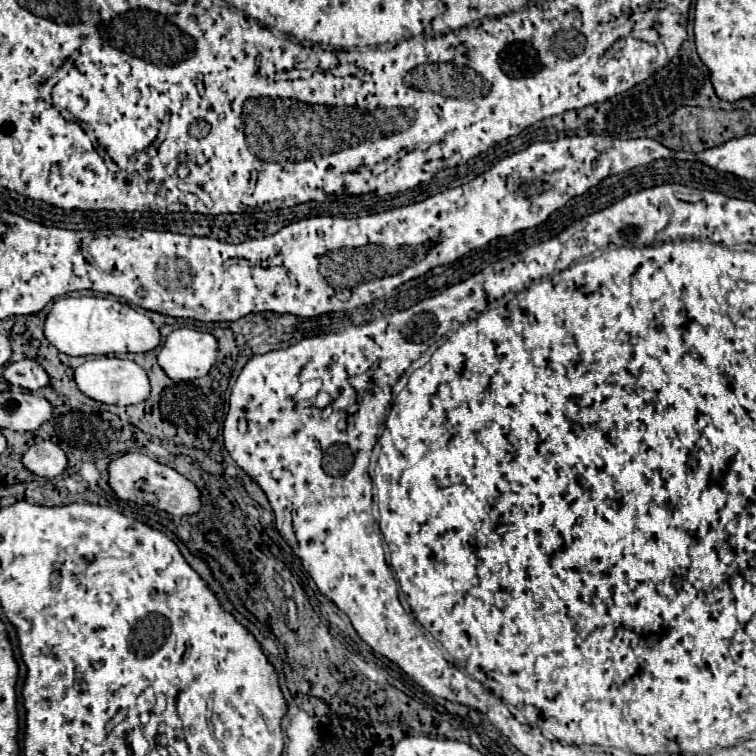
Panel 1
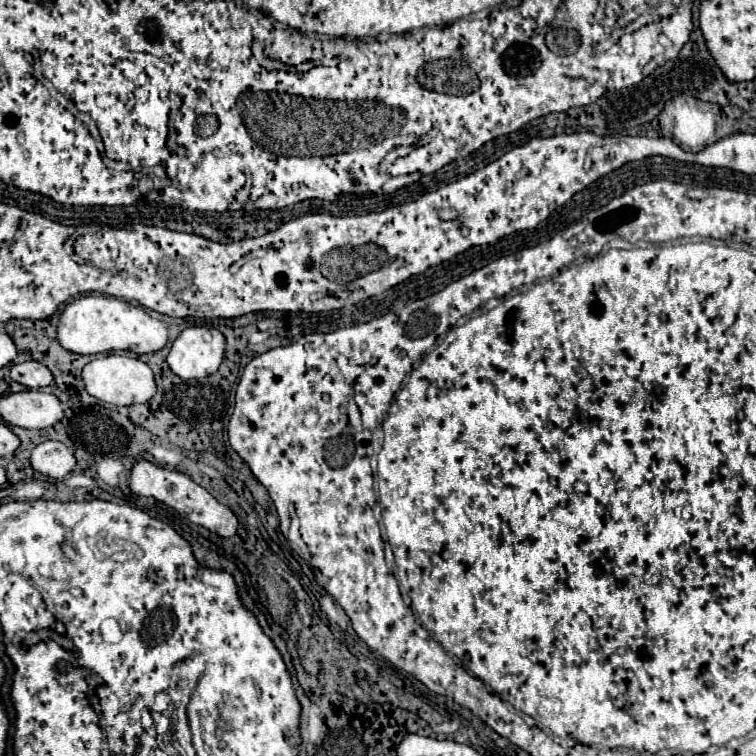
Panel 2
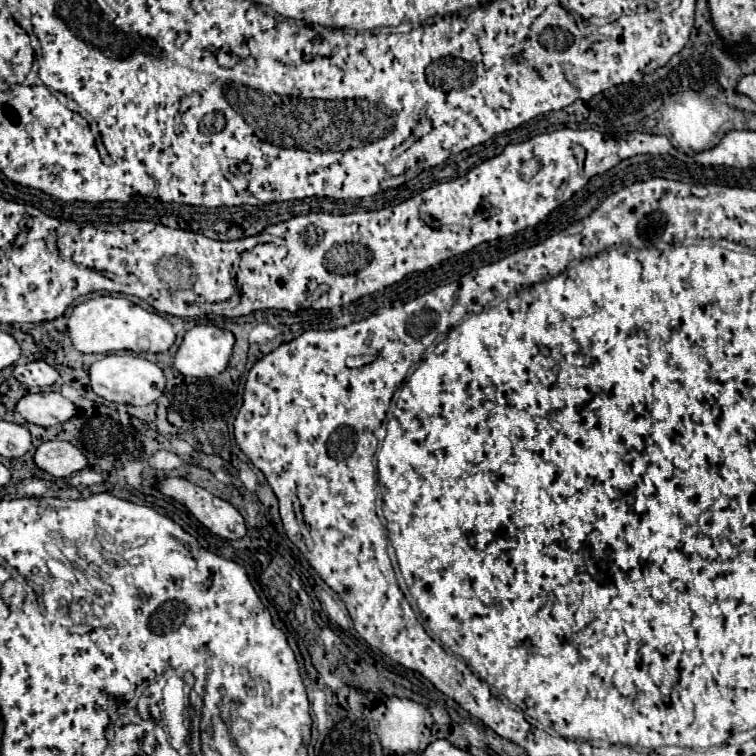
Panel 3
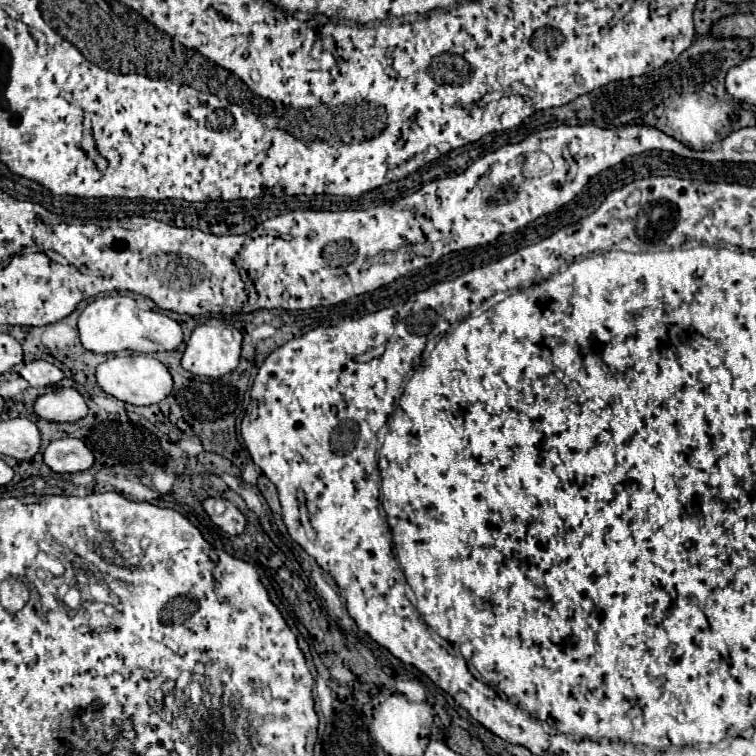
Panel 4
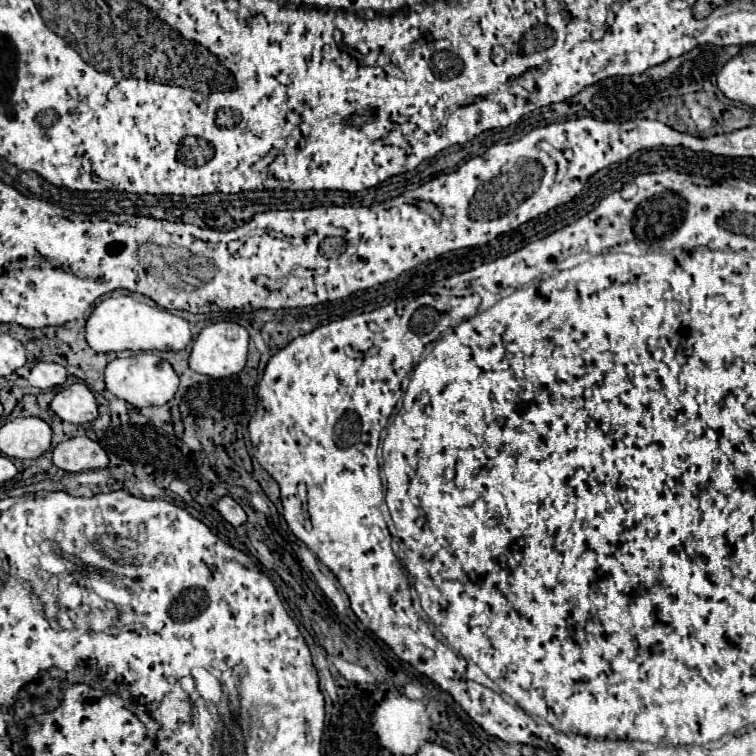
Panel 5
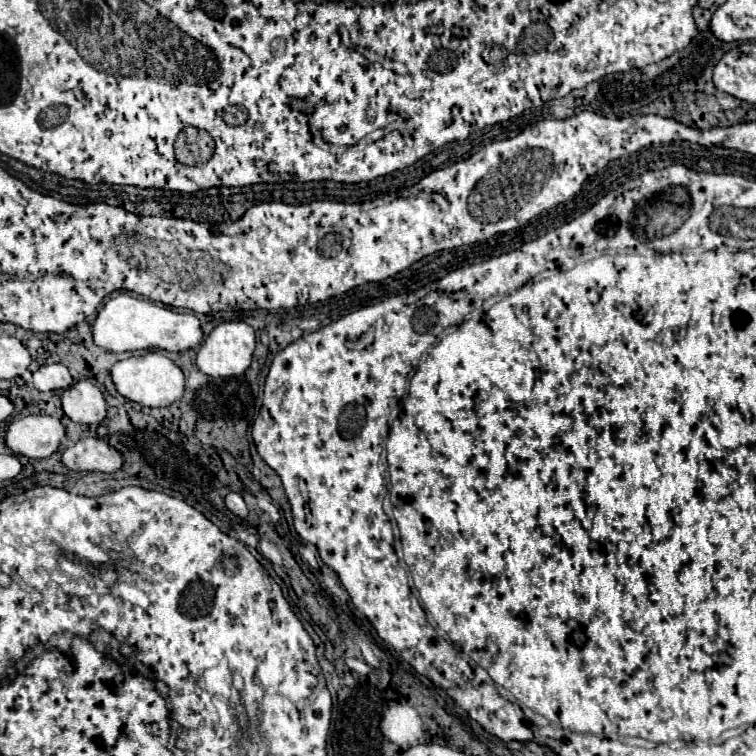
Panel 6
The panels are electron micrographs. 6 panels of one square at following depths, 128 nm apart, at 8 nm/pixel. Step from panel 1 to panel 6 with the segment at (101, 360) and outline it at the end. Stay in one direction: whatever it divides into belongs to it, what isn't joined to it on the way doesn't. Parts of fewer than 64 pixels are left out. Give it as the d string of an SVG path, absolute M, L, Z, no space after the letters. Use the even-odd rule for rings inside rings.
M148 352L144 356L134 356L120 360L112 368L112 380L116 390L140 406L170 406L184 396L184 374L182 370L164 354Z

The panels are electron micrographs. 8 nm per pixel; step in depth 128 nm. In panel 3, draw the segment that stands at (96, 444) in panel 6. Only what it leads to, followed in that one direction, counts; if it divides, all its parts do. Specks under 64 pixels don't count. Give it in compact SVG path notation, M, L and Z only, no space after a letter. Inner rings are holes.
M52 440L38 446L34 454L34 462L38 468L42 468L44 472L56 478L72 476L74 472L88 466L86 456L74 444L62 440Z

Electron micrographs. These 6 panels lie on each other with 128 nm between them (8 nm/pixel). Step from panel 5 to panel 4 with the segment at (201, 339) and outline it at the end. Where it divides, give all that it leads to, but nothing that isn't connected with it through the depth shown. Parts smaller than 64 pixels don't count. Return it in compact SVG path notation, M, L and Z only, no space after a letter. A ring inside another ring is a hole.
M202 324L192 332L184 356L184 370L206 376L220 378L232 372L240 362L242 334L234 326L224 324Z

